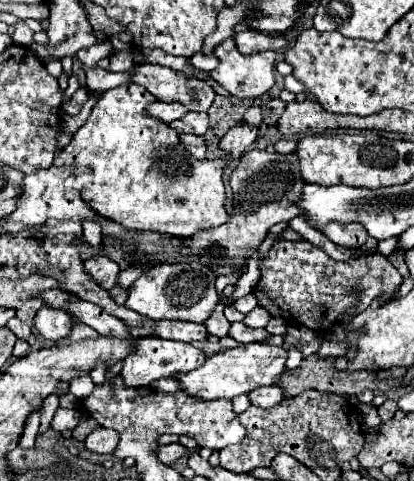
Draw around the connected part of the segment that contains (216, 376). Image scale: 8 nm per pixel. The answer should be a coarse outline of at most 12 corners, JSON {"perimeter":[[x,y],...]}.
{"perimeter":[[248,343],[174,375],[188,395],[232,399],[278,383],[282,345]]}

